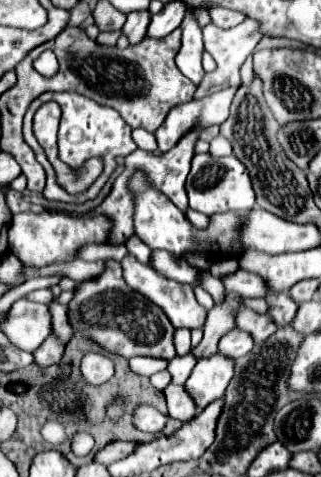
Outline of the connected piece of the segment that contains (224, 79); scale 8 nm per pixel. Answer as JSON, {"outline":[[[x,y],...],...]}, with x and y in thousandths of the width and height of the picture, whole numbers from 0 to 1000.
{"outline":[[[769,38],[757,50],[732,55],[732,59],[713,59],[713,63],[688,63],[664,50],[639,55],[632,59],[632,84],[639,84],[639,105],[670,122],[676,130],[676,147],[670,151],[651,151],[626,180],[607,189],[607,205],[639,205],[664,193],[682,193],[695,184],[713,184],[713,180],[738,180],[745,176],[745,143],[751,134],[763,130],[763,122],[788,109],[788,101],[807,92],[807,84],[819,80],[826,71],[807,63],[807,46],[801,42],[782,42]]]}

